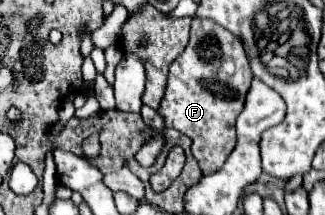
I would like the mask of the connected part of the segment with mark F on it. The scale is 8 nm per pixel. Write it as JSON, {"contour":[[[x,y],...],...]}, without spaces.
{"contour":[[[194,17],[188,47],[170,65],[168,85],[158,115],[164,119],[166,127],[192,139],[192,155],[204,175],[216,173],[232,153],[236,145],[234,123],[244,109],[252,79],[242,41],[218,23]]]}

